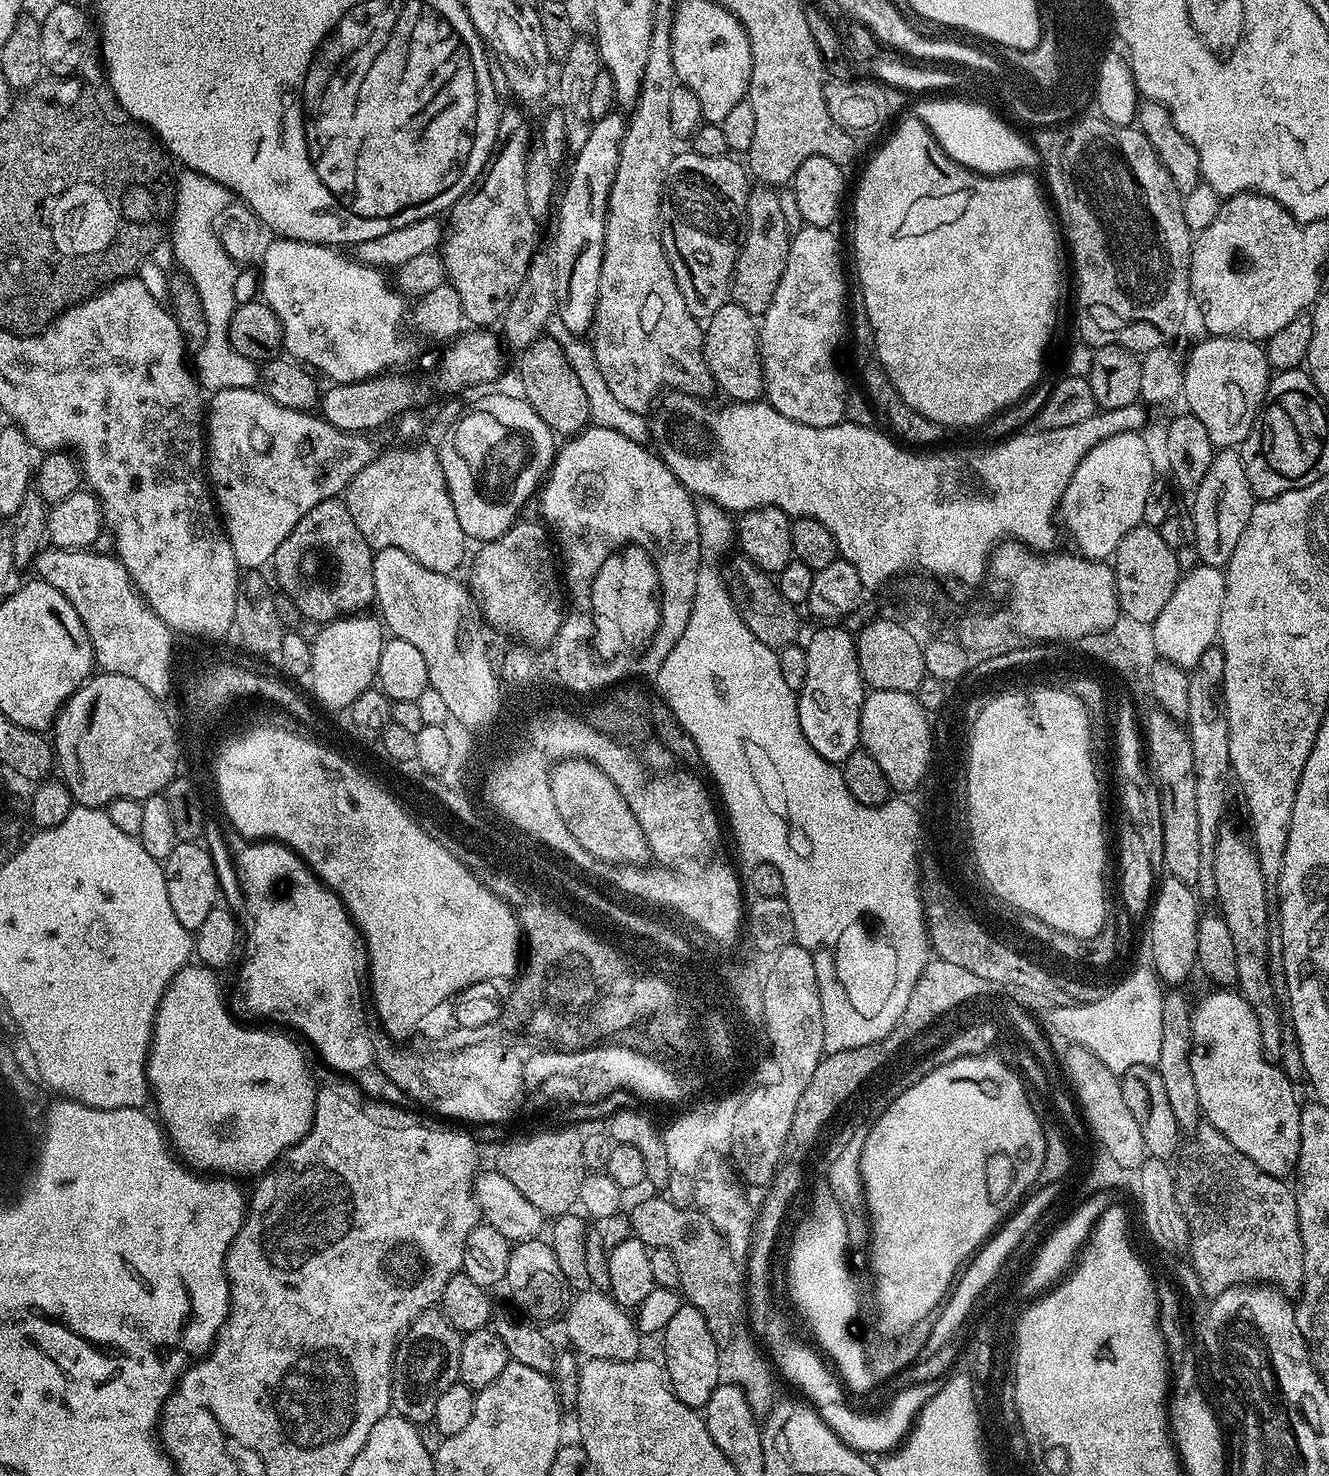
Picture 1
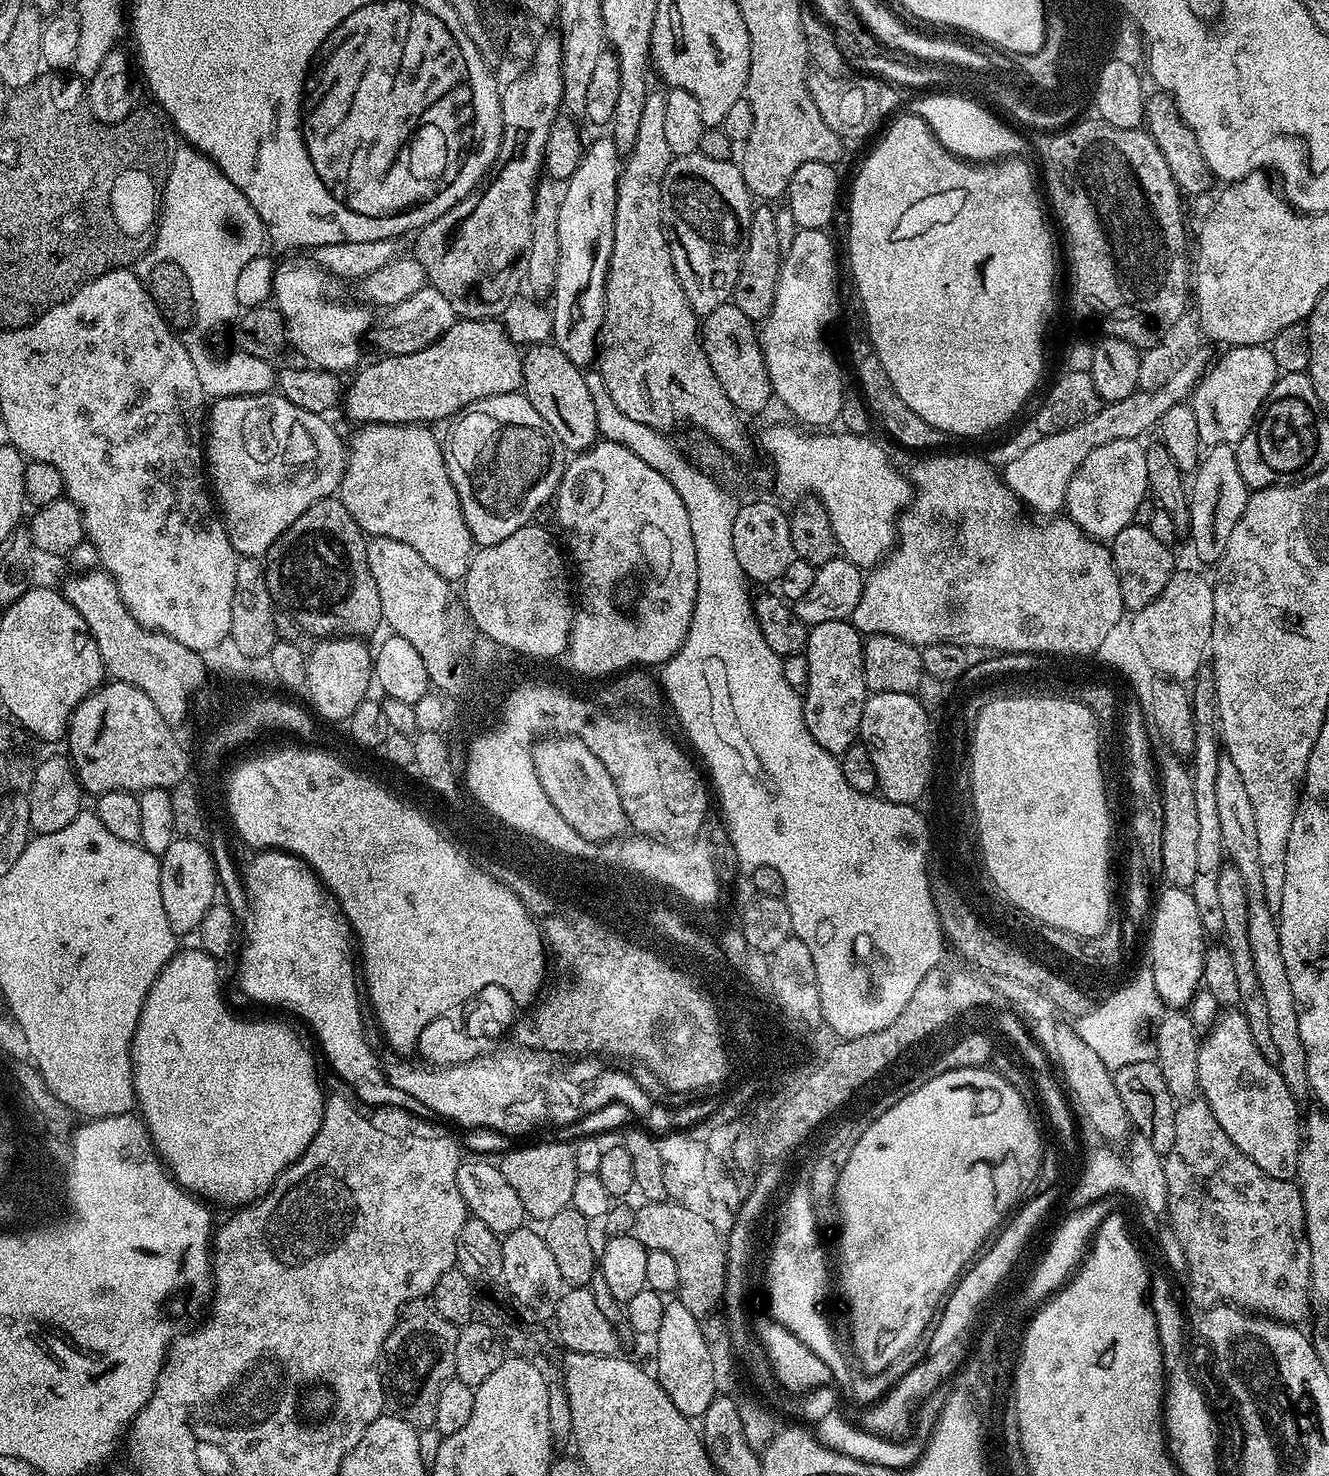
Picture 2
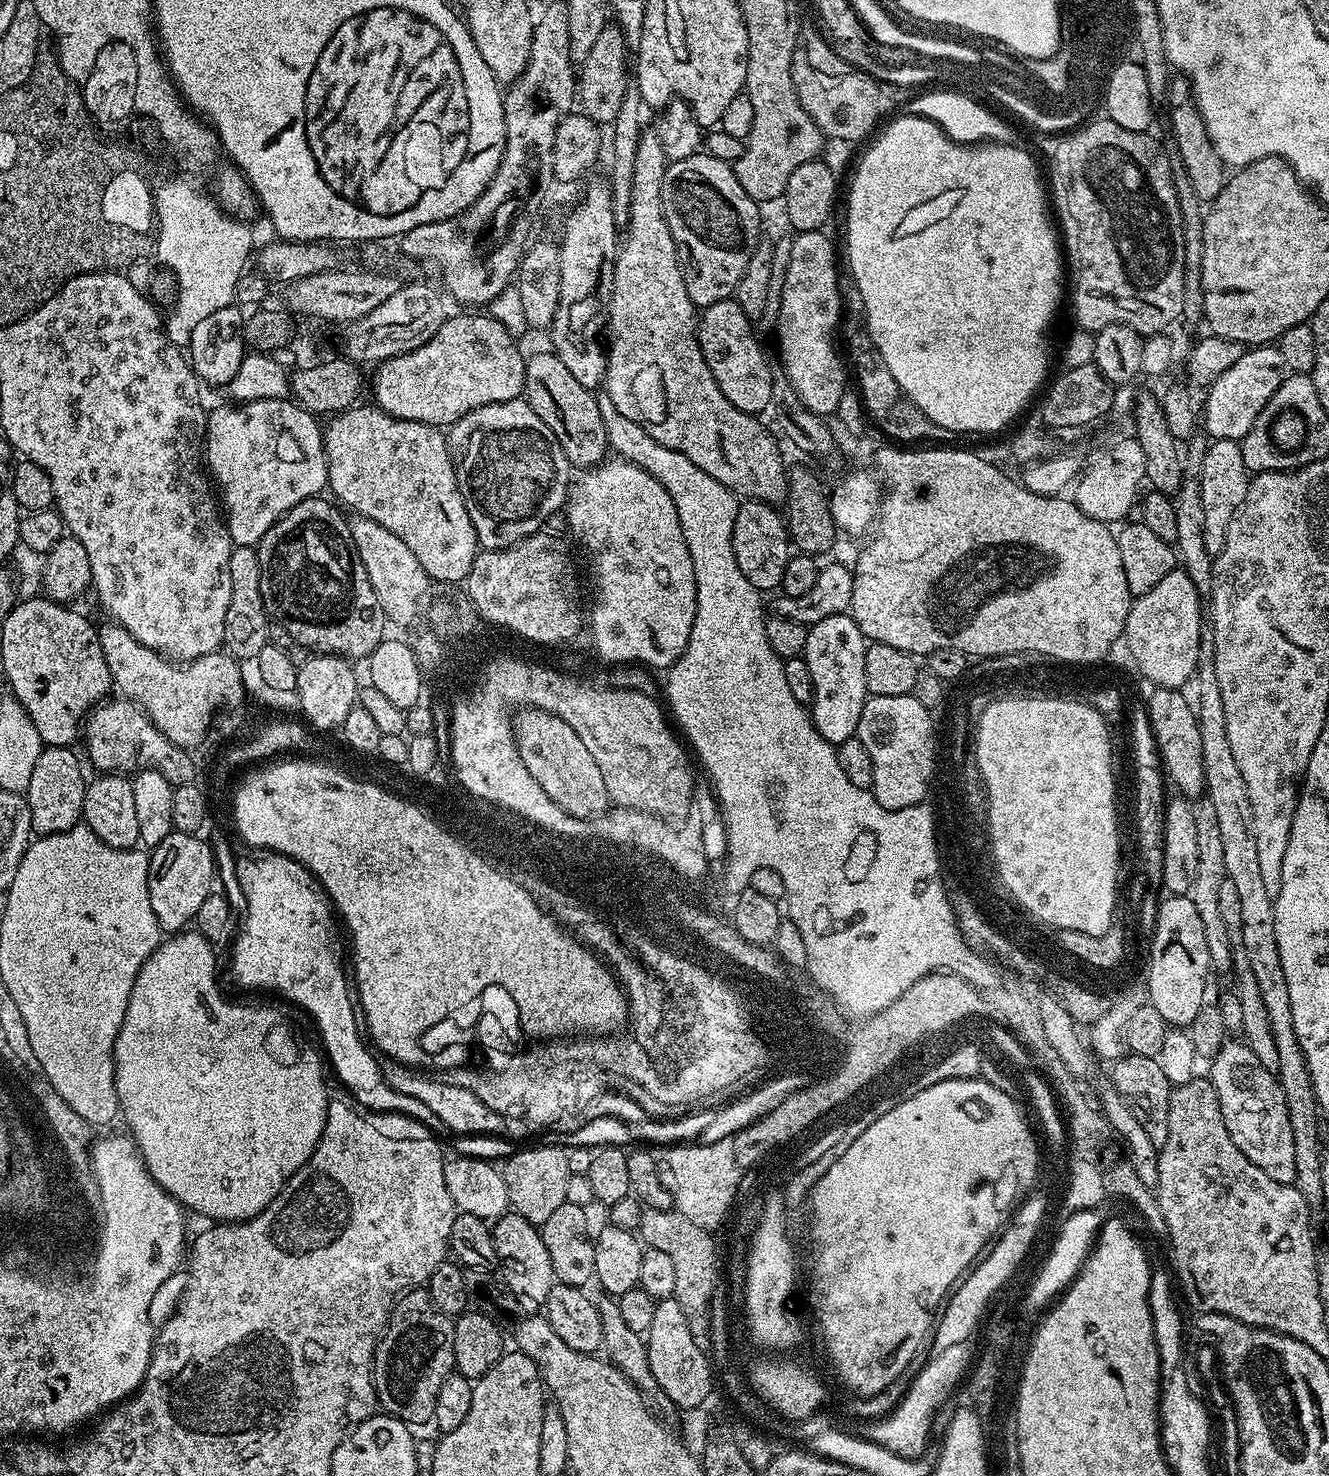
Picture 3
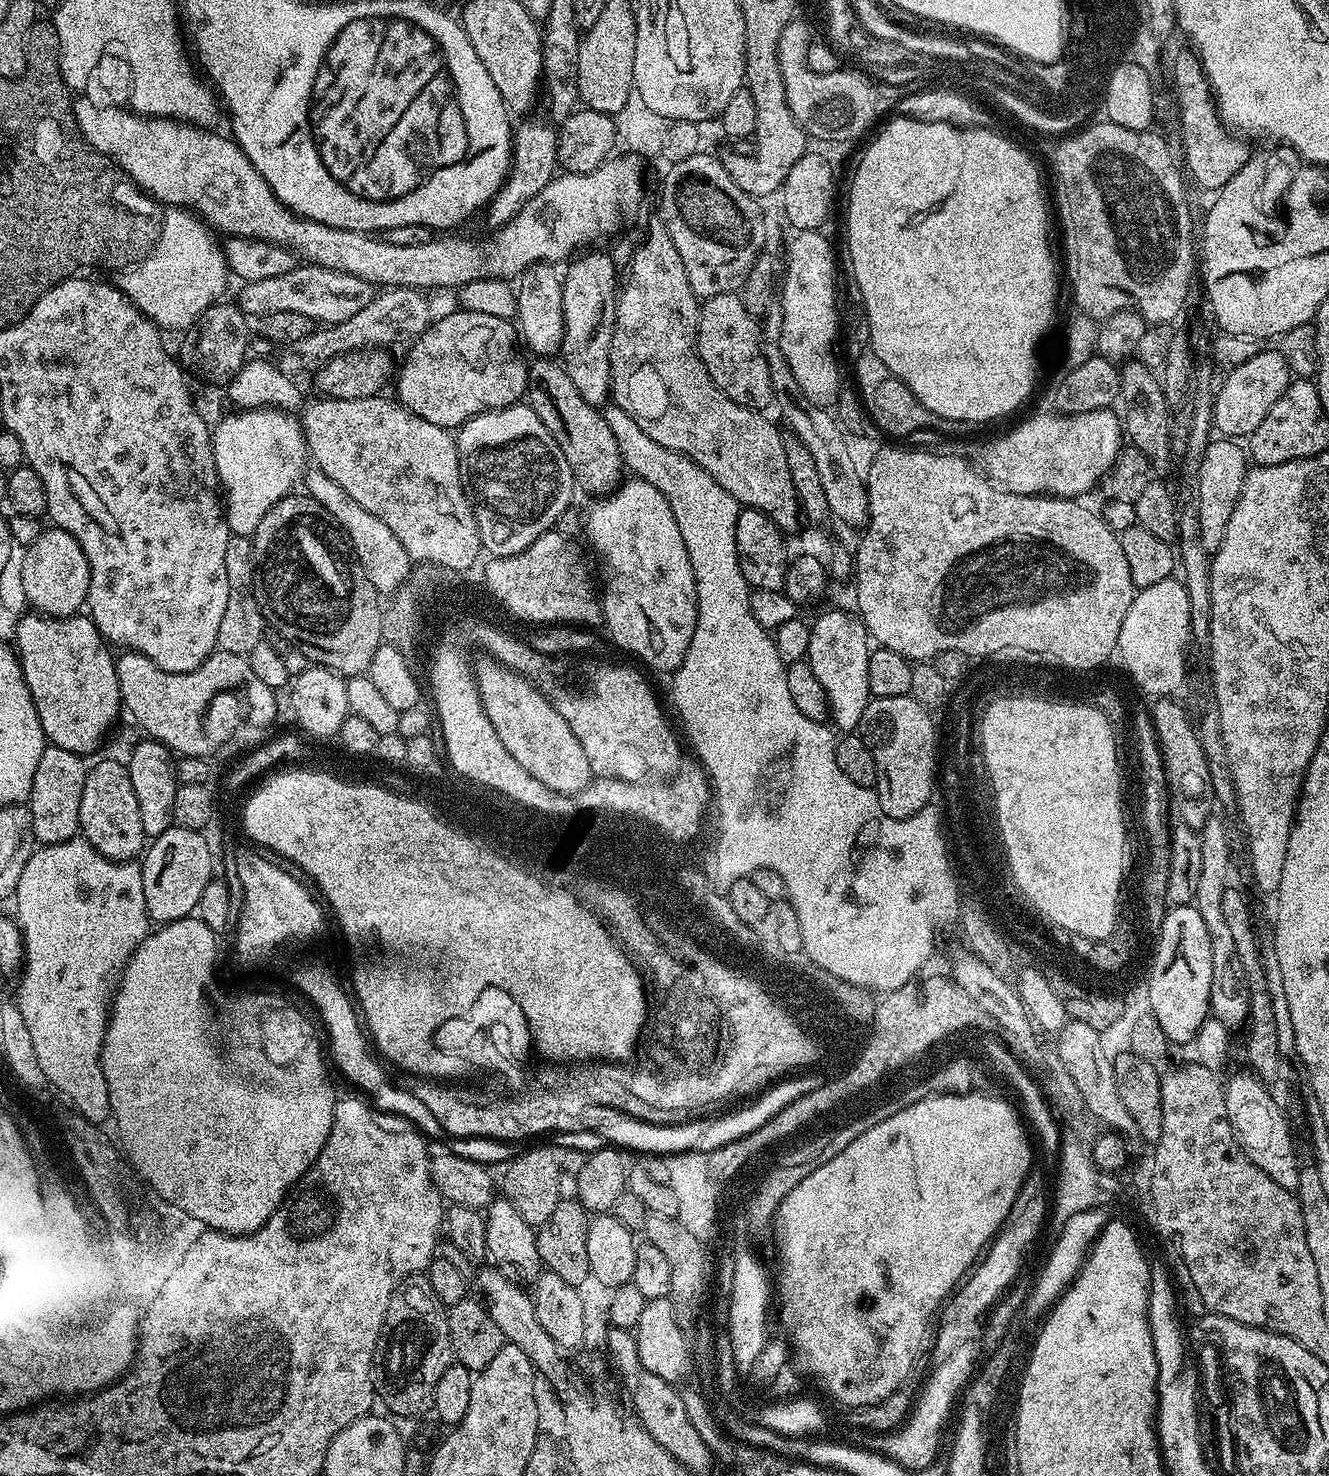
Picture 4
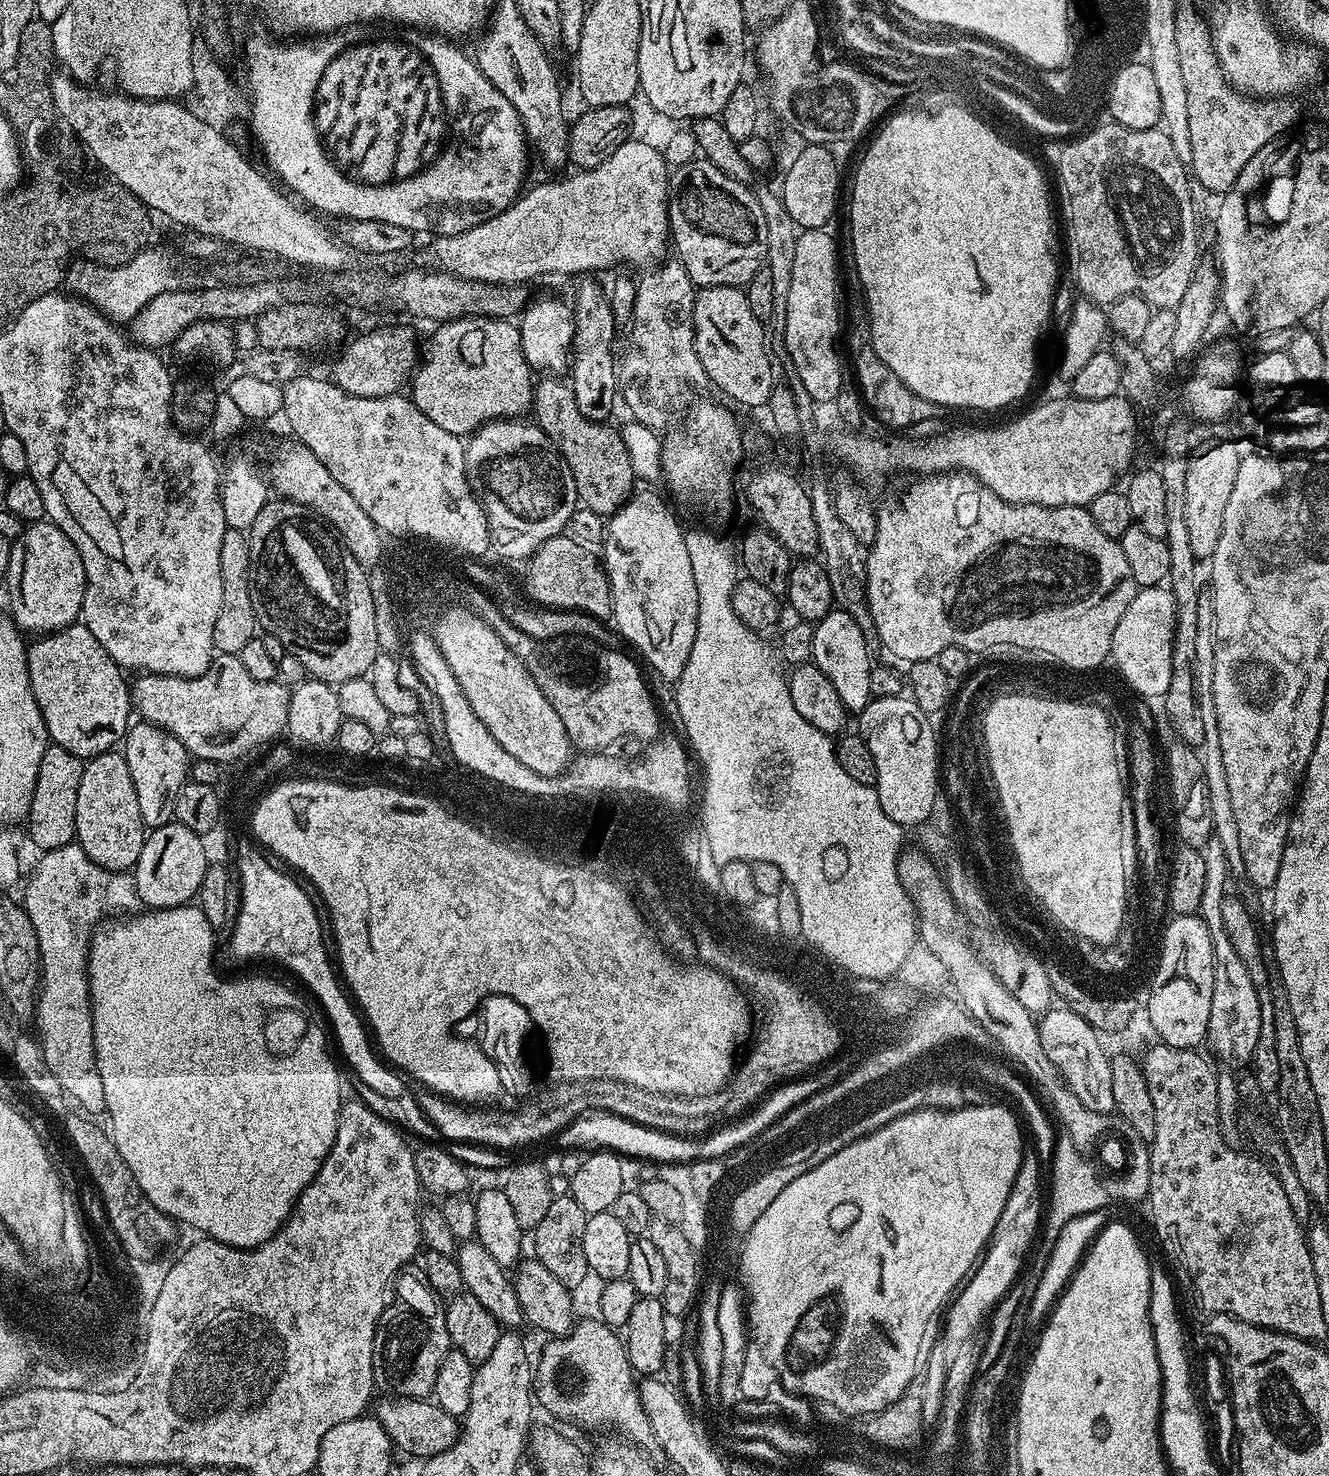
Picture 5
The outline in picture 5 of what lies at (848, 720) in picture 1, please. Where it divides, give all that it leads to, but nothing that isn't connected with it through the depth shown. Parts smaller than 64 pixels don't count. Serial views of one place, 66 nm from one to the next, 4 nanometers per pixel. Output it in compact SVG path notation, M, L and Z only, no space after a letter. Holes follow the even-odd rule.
M833 610L827 612L821 620L815 621L811 663L817 664L822 674L830 678L834 690L838 690L838 698L842 698L842 702L852 714L859 714L874 699L870 690L870 674L874 661L868 650L870 644L850 614Z

